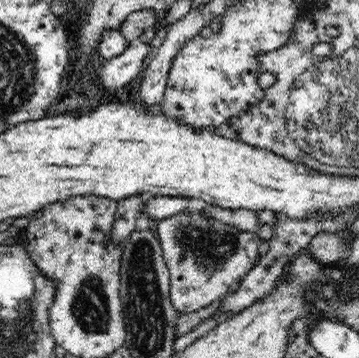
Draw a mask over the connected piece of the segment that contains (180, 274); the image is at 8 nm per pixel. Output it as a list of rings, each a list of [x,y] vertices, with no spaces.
[[[181,211],[179,214],[173,215],[172,217],[166,218],[166,220],[158,222],[157,234],[159,235],[159,241],[161,242],[161,247],[163,250],[163,257],[170,273],[169,297],[171,298],[174,308],[179,312],[180,315],[196,312],[196,310],[200,310],[200,308],[204,308],[204,306],[208,306],[208,304],[216,302],[218,298],[225,296],[229,292],[228,288],[230,288],[230,286],[232,286],[236,280],[241,281],[253,269],[253,266],[261,259],[260,253],[258,253],[259,238],[257,233],[243,231],[241,228],[236,226],[230,226],[229,224],[224,224],[224,222],[212,220],[210,216],[206,215],[206,212],[202,211]]]

